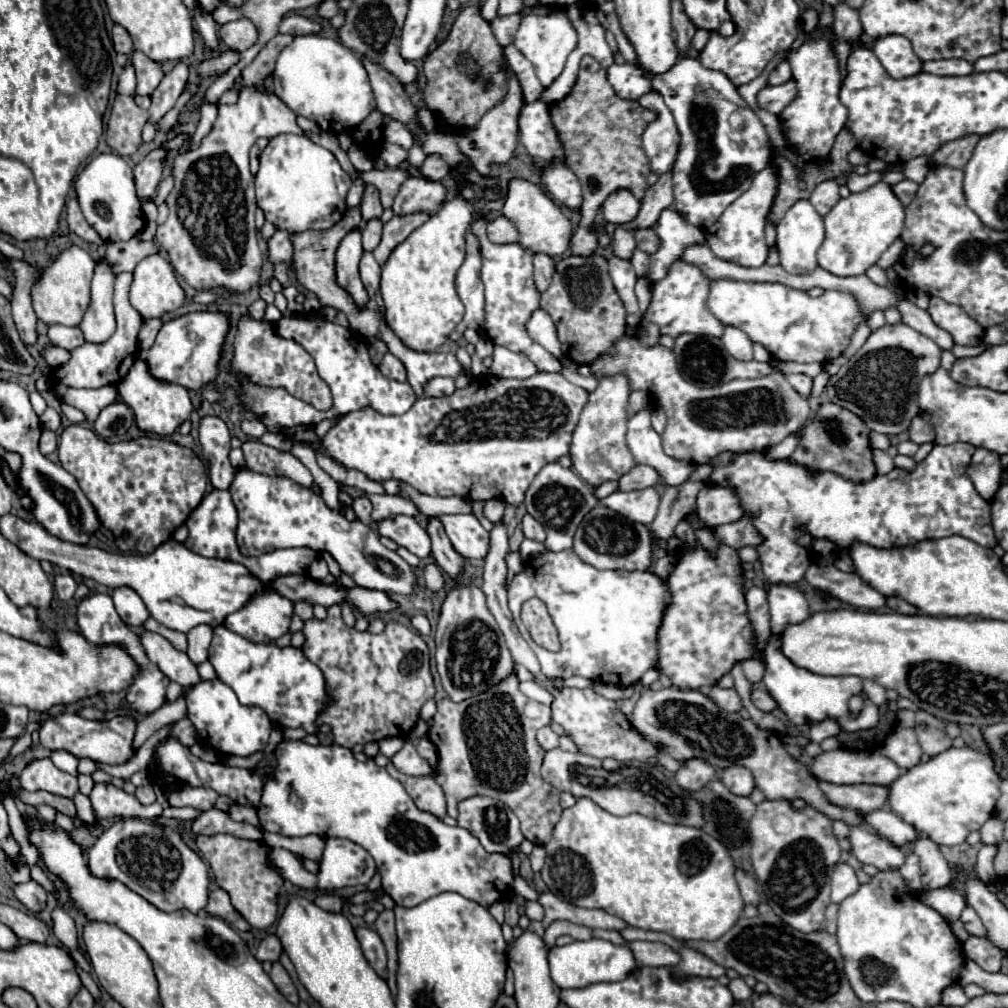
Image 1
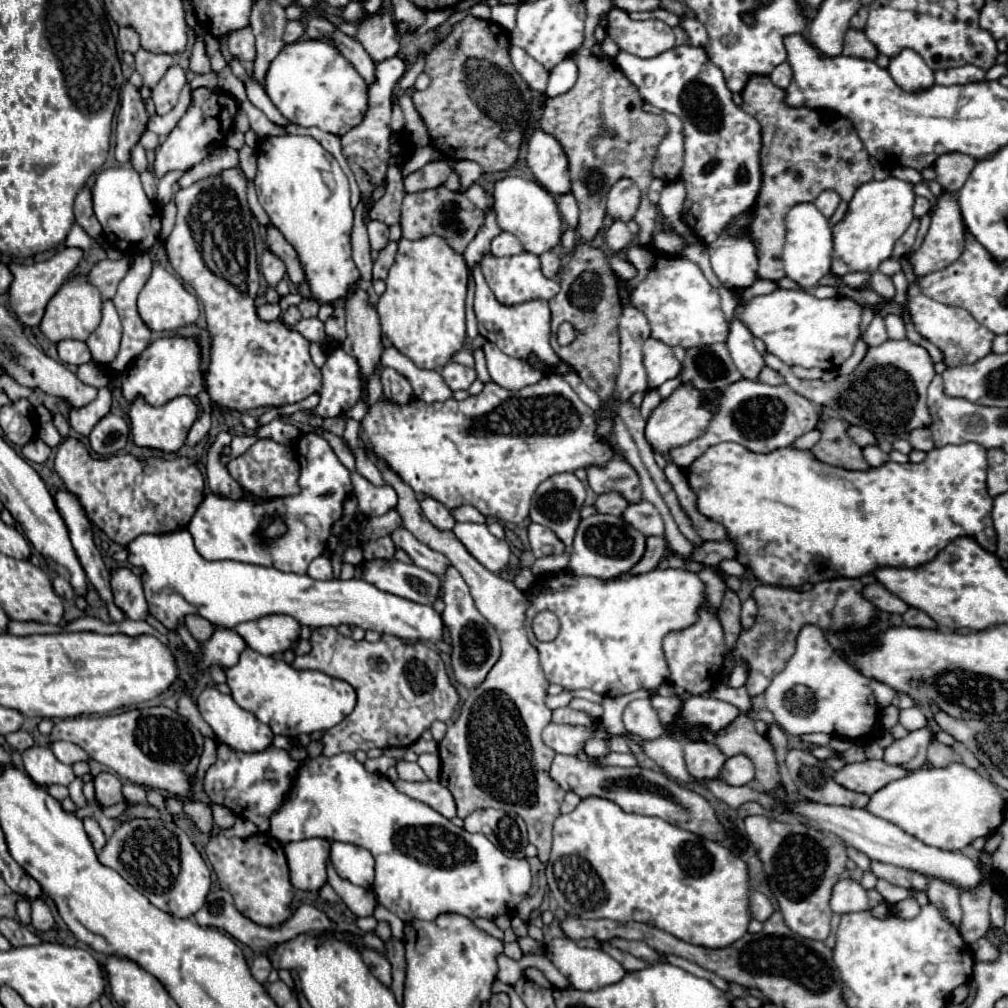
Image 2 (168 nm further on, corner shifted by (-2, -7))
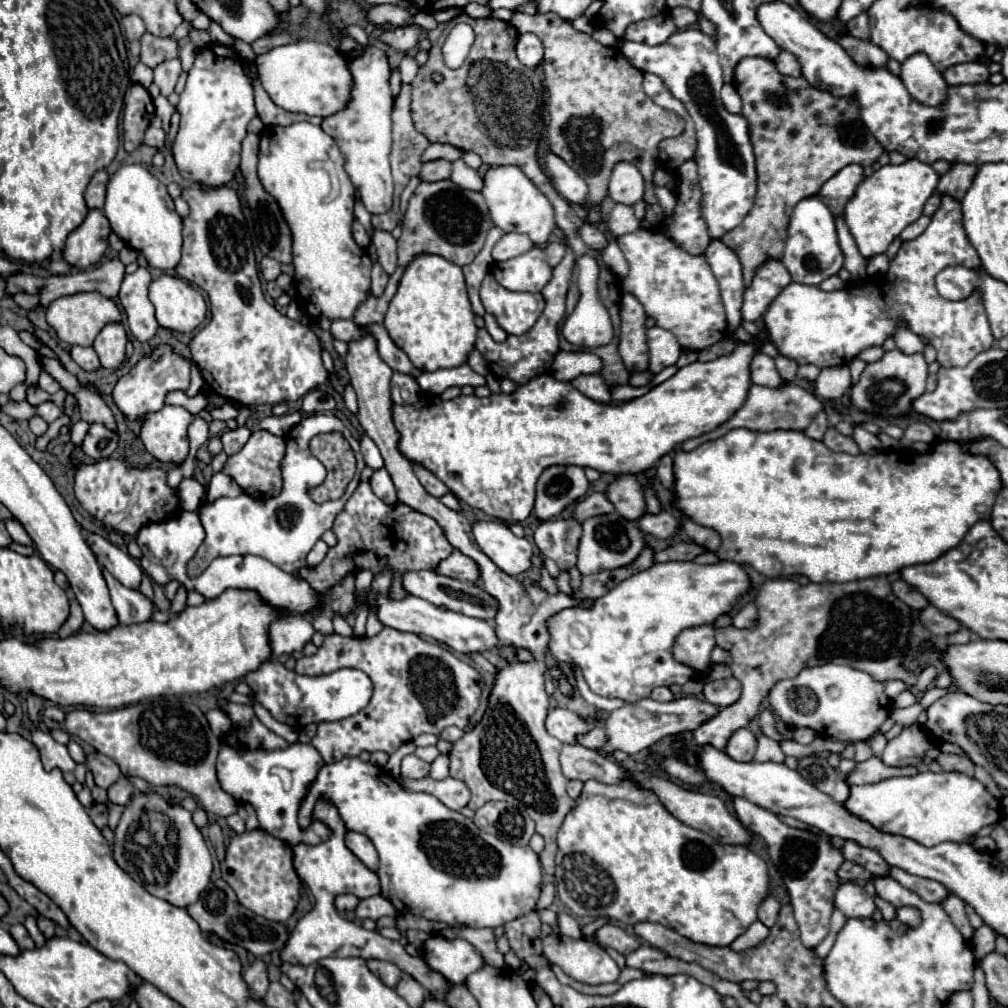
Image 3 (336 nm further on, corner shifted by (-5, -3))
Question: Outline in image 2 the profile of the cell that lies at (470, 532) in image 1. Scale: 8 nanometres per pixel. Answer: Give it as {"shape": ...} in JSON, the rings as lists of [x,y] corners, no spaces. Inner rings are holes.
{"shape":[[[456,523],[452,533],[466,547],[466,551],[492,573],[498,573],[506,567],[510,559],[510,547],[504,539],[496,539],[486,525]]]}

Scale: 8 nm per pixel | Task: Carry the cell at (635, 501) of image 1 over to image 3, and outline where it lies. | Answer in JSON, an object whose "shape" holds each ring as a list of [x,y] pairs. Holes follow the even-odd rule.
{"shape":[[[661,511],[659,515],[649,515],[645,513],[639,521],[639,529],[647,535],[653,535],[657,539],[669,539],[669,537],[675,537],[677,531],[679,531],[679,521],[667,513],[667,511]]]}

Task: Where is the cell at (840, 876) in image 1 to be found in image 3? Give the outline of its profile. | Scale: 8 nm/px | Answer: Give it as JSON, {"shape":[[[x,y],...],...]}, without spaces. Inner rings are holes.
{"shape":[[[841,883],[835,893],[835,907],[849,919],[865,919],[875,911],[873,899],[865,893],[863,887],[855,883]]]}

